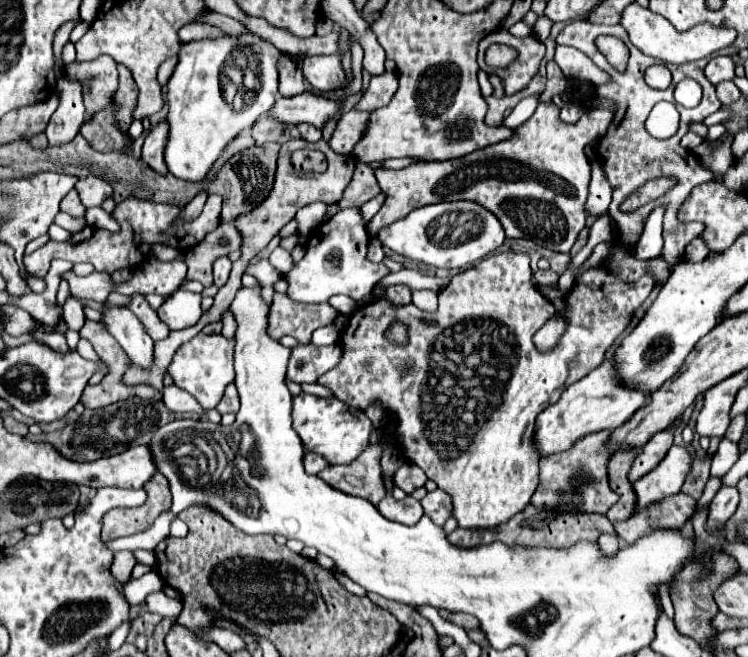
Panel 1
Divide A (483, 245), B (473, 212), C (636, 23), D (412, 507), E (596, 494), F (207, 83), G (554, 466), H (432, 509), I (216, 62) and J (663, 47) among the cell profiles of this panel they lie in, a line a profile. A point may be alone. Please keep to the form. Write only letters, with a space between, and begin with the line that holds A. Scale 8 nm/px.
A B
C J
D
E G
F I
H

